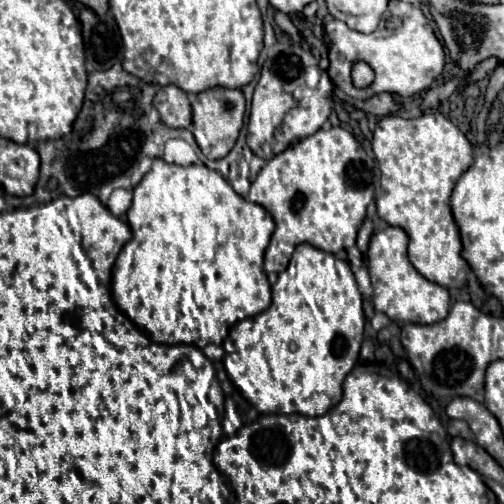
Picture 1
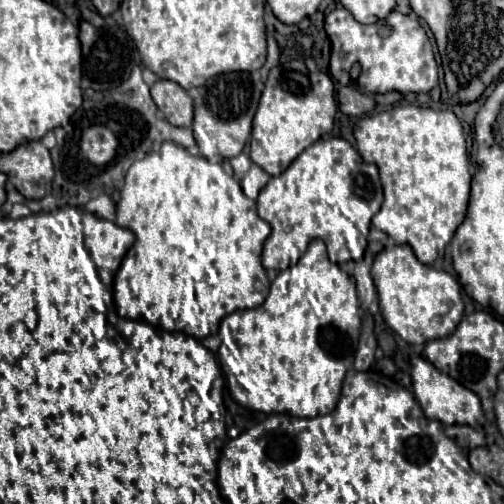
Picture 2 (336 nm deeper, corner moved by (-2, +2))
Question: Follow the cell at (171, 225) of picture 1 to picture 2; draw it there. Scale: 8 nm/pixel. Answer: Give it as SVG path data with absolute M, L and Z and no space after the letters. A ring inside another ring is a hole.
M162 142L158 152L150 152L146 158L134 162L124 178L124 186L120 190L120 200L116 206L116 224L122 228L132 228L132 232L136 234L136 242L130 250L130 254L126 254L126 258L122 260L122 266L118 270L114 279L114 302L116 302L116 312L122 318L130 318L136 322L146 322L154 328L162 328L162 330L170 330L170 332L184 332L188 336L194 336L198 340L218 332L218 324L224 318L224 312L232 314L236 310L246 310L246 308L254 308L260 306L266 300L268 288L270 288L270 280L266 276L266 270L262 268L262 246L266 242L266 238L270 236L270 224L264 222L258 212L256 212L256 202L246 198L240 184L224 172L224 168L220 164L212 164L202 156L190 156L182 146L174 144L174 142Z

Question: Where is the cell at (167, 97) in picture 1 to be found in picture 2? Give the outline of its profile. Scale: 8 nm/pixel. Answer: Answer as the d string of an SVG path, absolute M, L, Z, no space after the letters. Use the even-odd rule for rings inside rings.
M158 80L152 88L152 98L162 116L174 126L192 126L192 98L170 80Z

